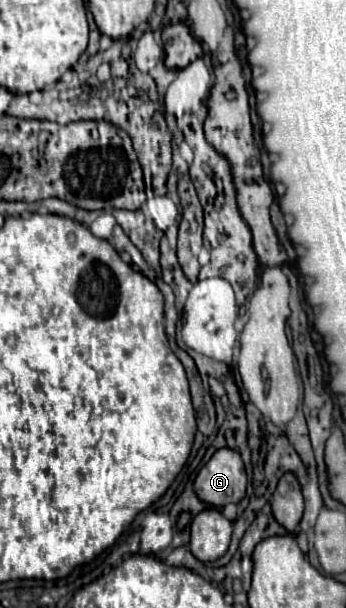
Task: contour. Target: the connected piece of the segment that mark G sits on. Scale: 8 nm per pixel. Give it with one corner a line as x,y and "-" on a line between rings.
229,447
215,451
209,463
199,471
193,489
201,501
213,507
239,503
247,489
247,475
241,455

